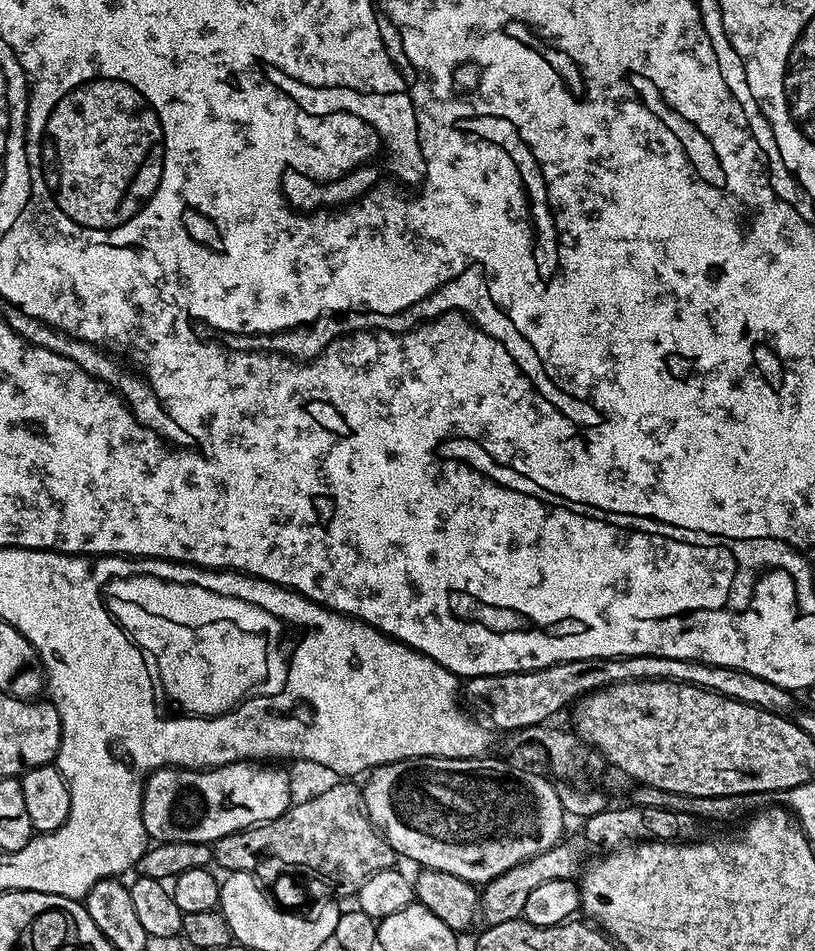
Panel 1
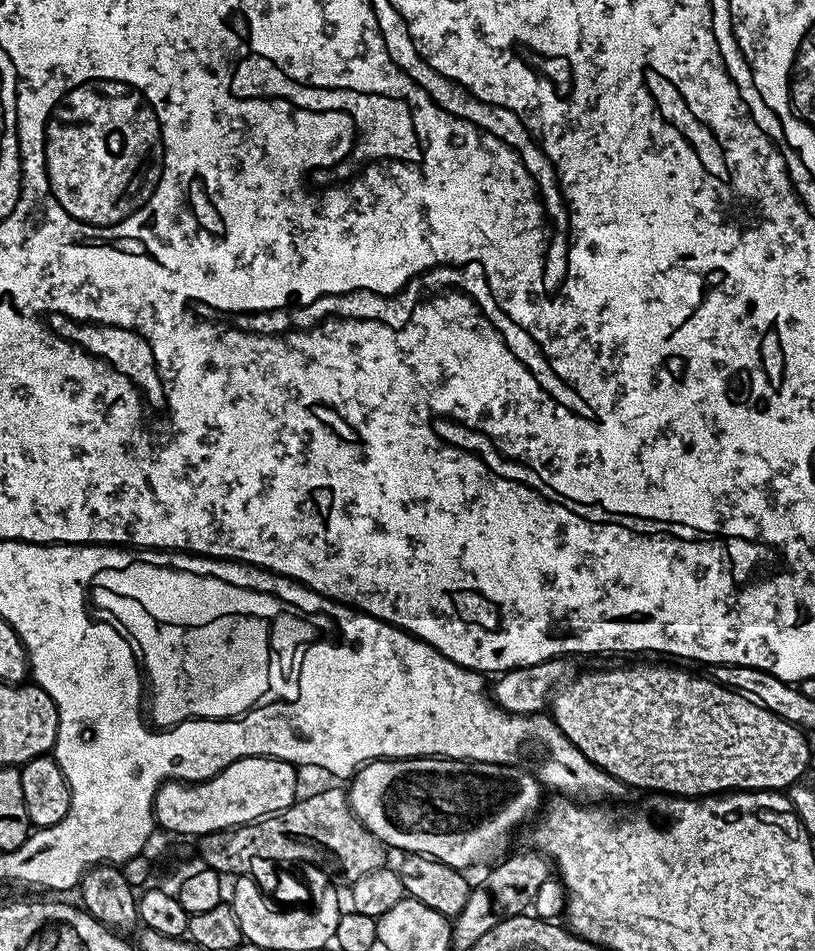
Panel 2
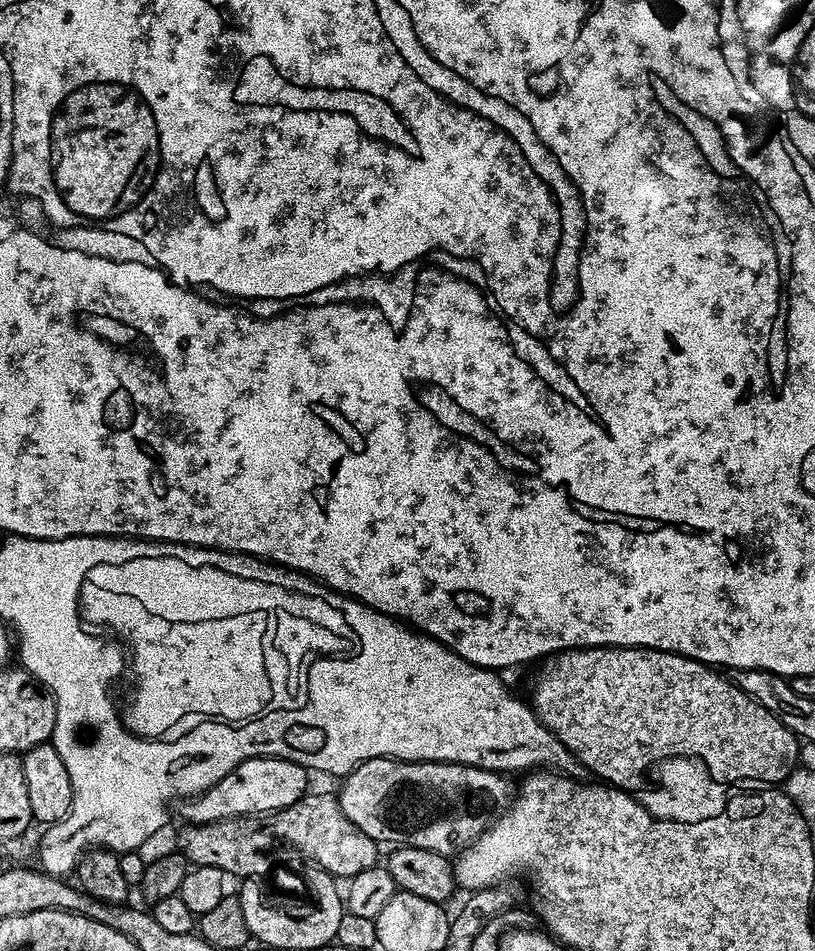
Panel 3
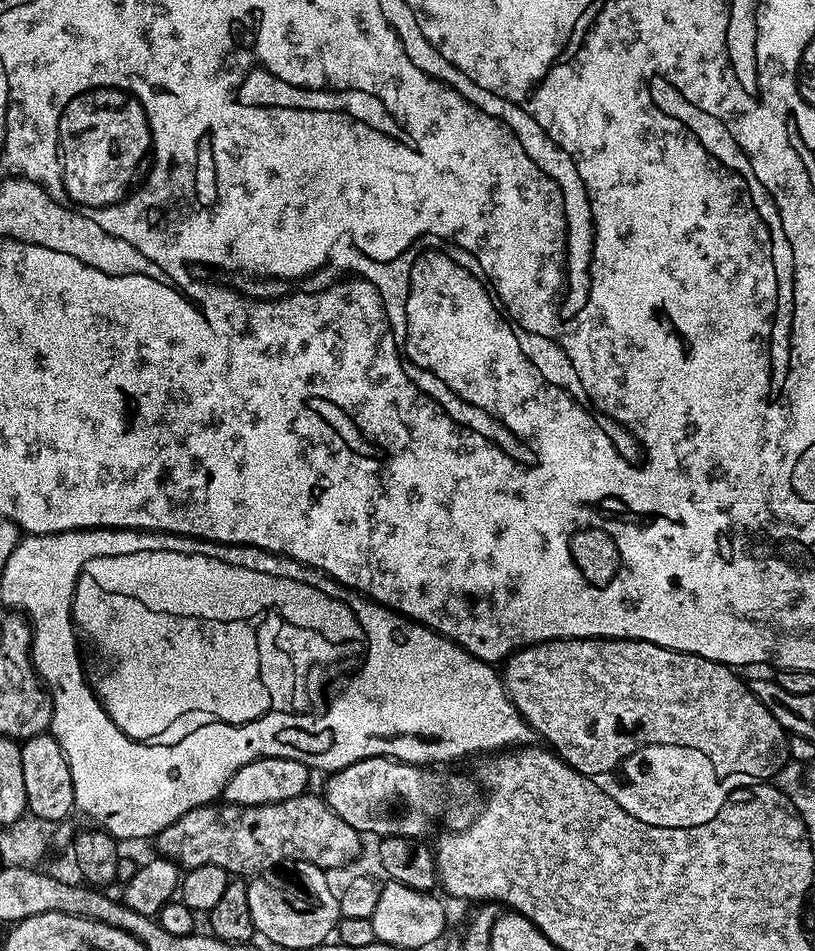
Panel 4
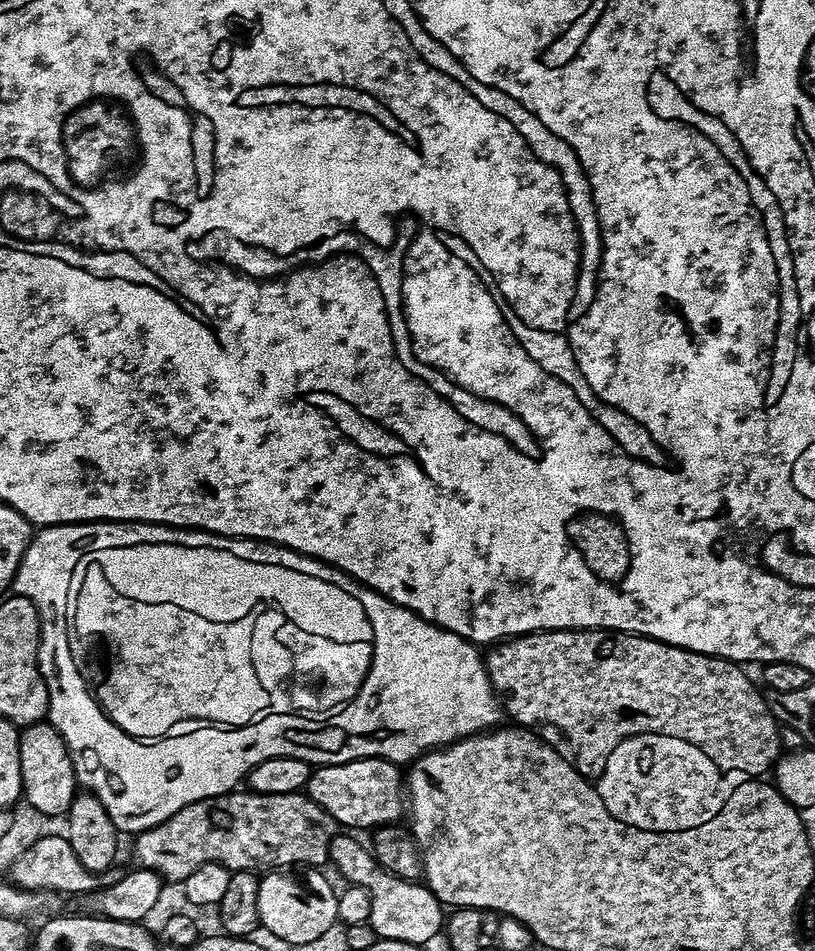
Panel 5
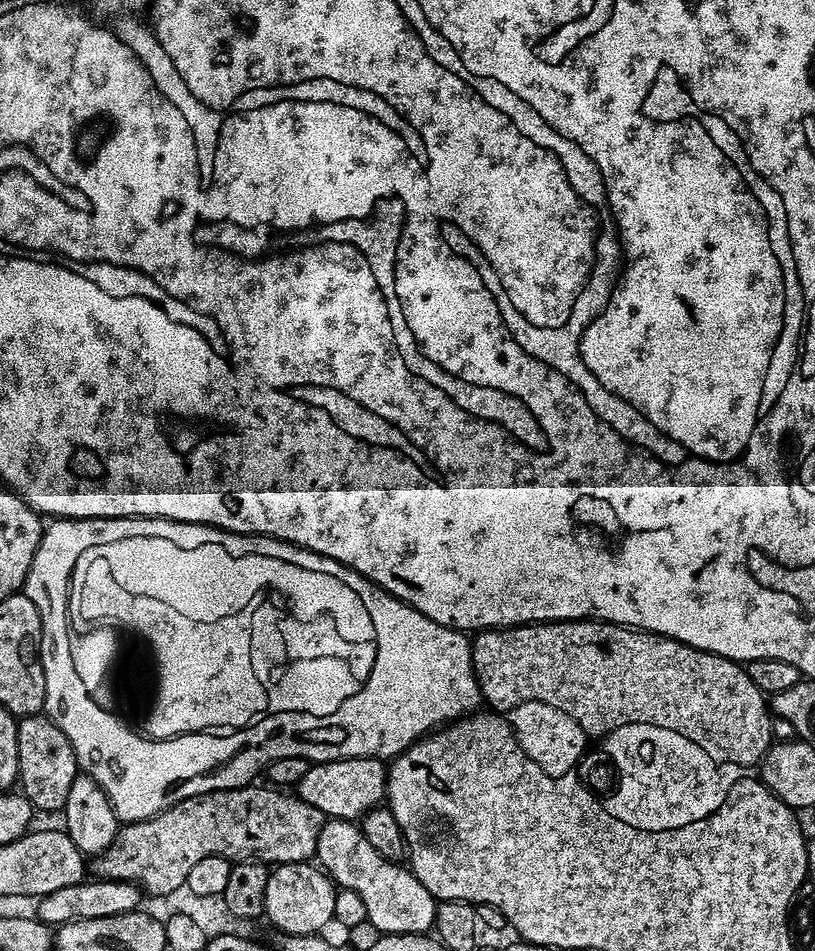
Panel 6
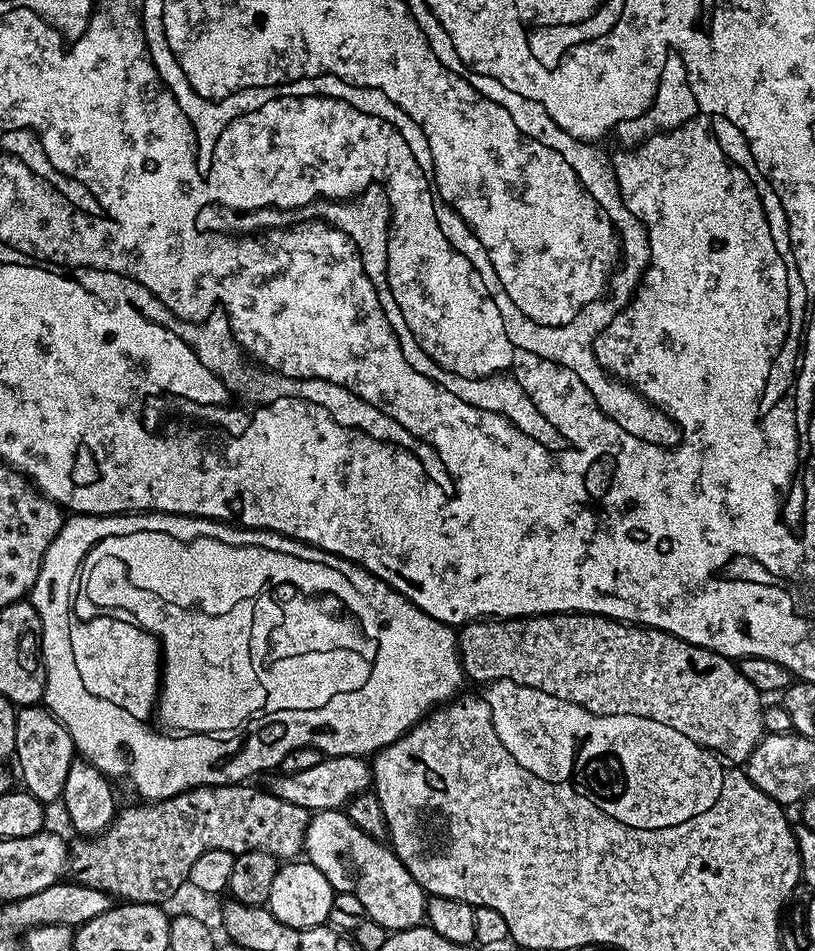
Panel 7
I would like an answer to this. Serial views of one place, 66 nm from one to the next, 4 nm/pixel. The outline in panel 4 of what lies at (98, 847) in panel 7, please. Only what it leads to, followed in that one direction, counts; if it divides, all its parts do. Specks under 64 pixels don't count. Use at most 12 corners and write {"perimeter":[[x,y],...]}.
{"perimeter":[[320,794],[203,804],[155,837],[181,869],[333,870],[361,833]]}

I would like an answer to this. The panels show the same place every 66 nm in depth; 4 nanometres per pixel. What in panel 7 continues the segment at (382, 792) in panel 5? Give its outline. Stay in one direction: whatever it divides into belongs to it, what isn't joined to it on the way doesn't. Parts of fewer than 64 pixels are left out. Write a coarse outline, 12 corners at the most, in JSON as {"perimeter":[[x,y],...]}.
{"perimeter":[[362,756],[321,758],[276,774],[275,796],[309,813],[343,809],[369,791]]}

